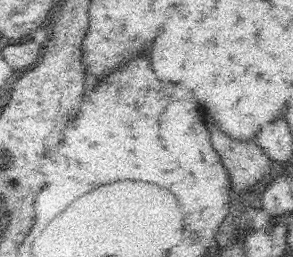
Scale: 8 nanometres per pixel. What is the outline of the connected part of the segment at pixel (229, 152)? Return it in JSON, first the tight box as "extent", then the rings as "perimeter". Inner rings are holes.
{"extent":[206,117,273,197],"perimeter":[[[206,117],[206,127],[212,135],[212,143],[216,153],[222,157],[222,163],[230,175],[232,193],[238,197],[245,191],[252,191],[254,185],[260,183],[270,174],[273,161],[264,150],[252,139],[250,143],[238,143],[222,133],[212,117]]]}

